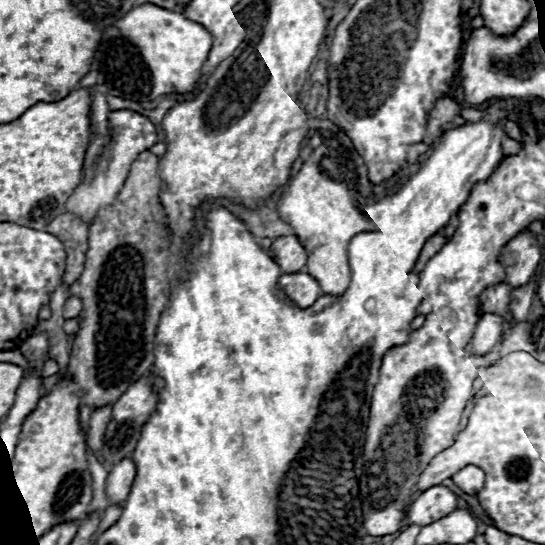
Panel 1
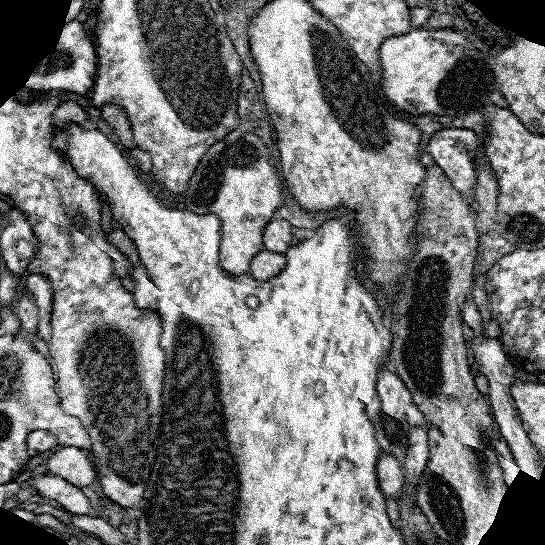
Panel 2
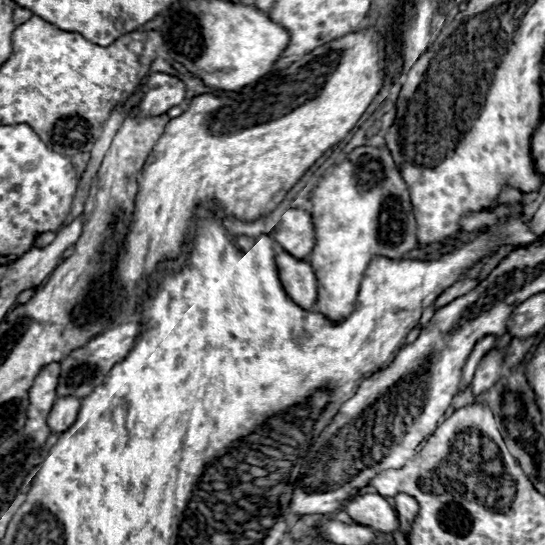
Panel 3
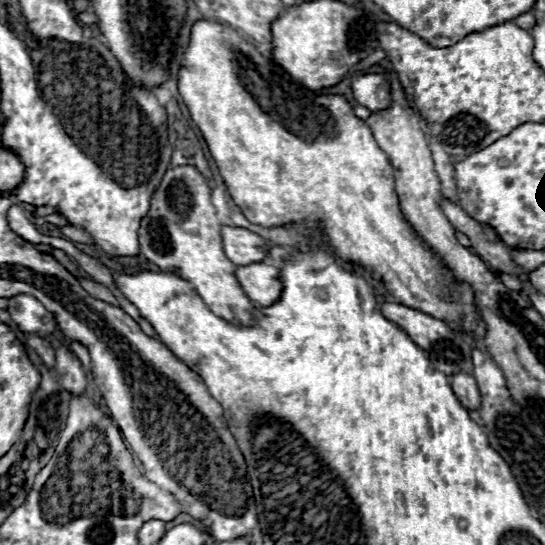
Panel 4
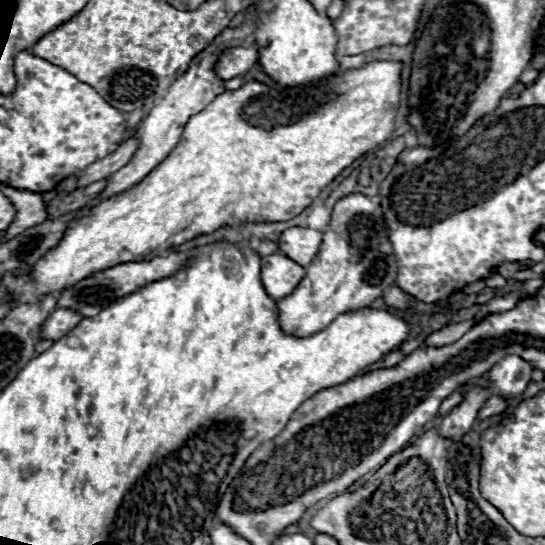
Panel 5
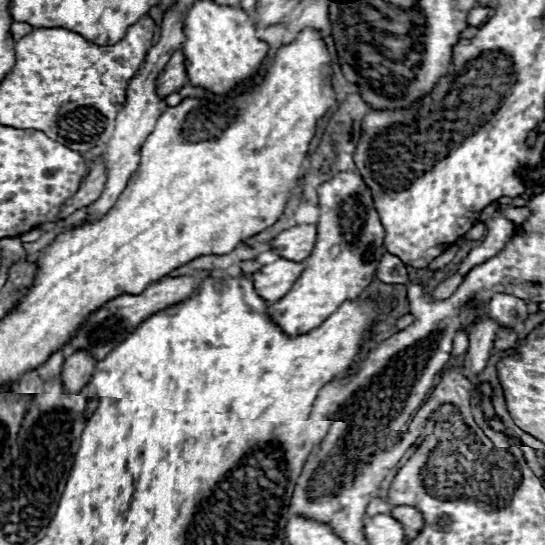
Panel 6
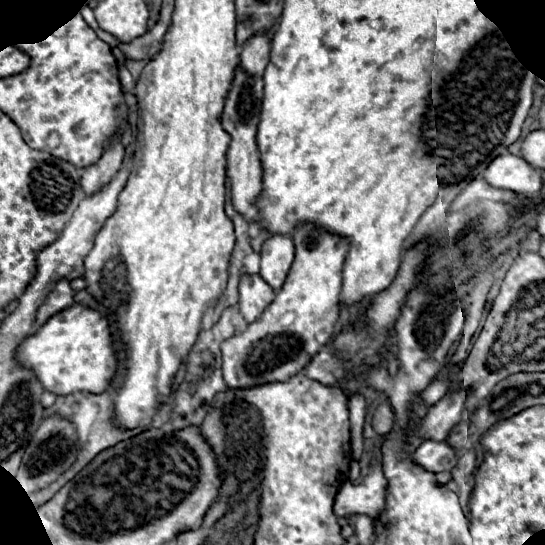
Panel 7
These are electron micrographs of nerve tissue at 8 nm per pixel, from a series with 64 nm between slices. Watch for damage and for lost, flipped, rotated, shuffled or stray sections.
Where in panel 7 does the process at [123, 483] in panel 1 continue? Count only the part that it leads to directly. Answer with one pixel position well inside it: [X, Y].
[254, 59]

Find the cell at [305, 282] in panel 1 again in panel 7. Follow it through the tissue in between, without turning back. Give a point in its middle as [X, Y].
[278, 254]

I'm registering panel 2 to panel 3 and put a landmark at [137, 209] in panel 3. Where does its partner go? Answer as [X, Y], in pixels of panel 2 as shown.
[414, 261]

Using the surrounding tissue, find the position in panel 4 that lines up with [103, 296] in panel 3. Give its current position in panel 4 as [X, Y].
[431, 282]

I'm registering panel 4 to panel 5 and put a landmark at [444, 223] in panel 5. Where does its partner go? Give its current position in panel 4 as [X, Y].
[106, 181]

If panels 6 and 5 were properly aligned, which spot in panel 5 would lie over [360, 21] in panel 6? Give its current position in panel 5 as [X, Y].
[430, 69]

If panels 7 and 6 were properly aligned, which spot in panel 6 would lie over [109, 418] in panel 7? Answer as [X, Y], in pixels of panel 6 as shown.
[298, 41]

